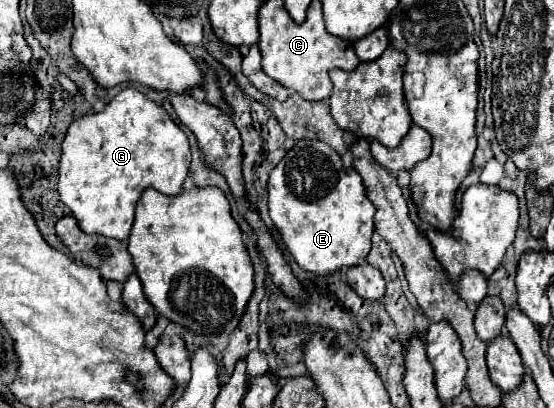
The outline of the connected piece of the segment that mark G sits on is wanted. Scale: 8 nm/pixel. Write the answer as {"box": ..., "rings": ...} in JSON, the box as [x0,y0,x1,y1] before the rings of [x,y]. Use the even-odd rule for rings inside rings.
{"box":[59,88,191,240],"rings":[[[135,88],[121,90],[99,114],[83,116],[69,126],[63,140],[59,166],[59,200],[73,212],[79,228],[85,234],[101,234],[115,240],[127,240],[133,226],[135,204],[143,190],[155,188],[165,196],[177,196],[183,190],[191,164],[189,140],[183,130],[171,120],[163,106],[149,100]]]}

